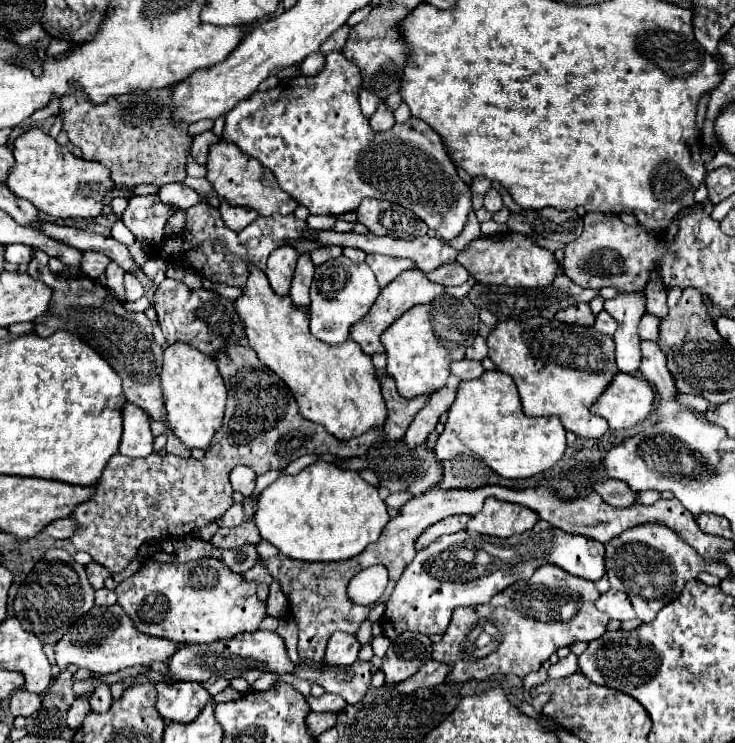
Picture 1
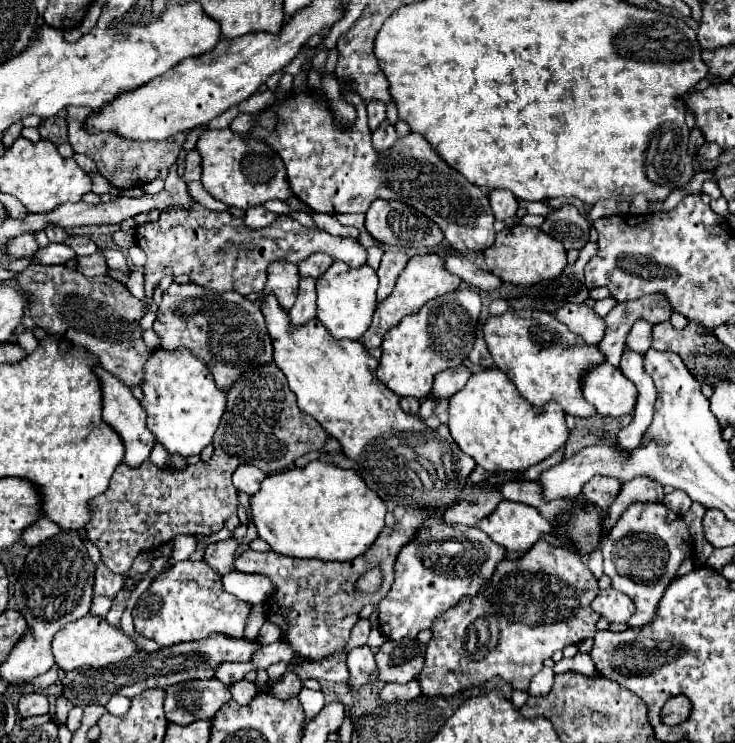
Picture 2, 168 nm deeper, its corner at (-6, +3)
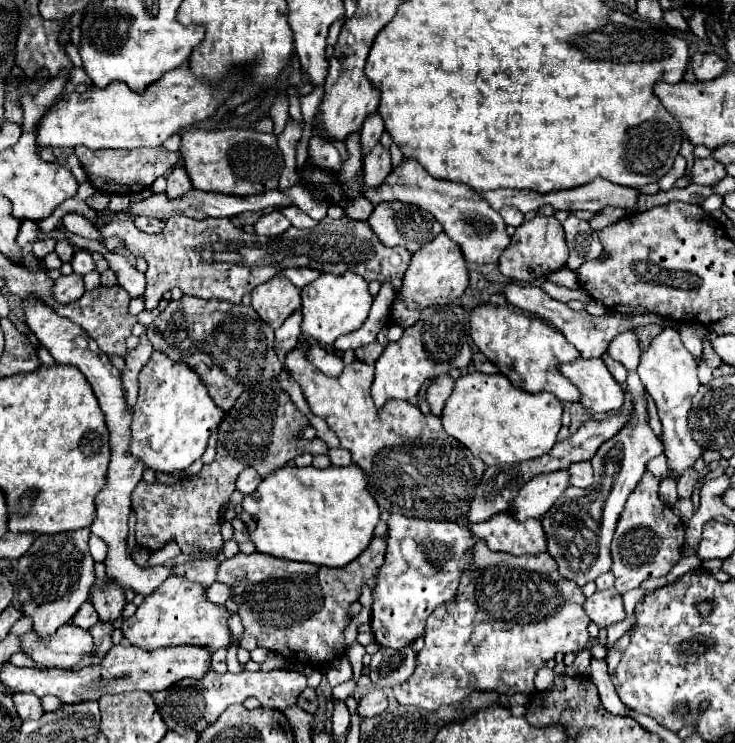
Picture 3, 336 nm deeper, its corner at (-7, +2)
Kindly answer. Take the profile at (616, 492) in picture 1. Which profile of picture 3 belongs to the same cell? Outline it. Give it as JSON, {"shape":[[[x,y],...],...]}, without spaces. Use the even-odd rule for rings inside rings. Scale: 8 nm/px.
{"shape":[[[575,463],[569,465],[569,483],[575,487],[589,487],[593,483],[591,463]]]}

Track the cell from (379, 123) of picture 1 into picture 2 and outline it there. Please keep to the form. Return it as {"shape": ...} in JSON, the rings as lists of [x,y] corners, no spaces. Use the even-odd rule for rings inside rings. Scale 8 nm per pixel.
{"shape":[[[384,120],[372,134],[372,144],[376,150],[386,150],[390,148],[394,142],[398,140],[398,134],[396,134],[396,128],[394,124],[390,124],[388,120]]]}

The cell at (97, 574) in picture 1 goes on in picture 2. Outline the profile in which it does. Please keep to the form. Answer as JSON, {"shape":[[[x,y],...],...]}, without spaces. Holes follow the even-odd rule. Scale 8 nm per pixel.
{"shape":[[[98,562],[96,564],[94,594],[102,594],[102,596],[114,598],[122,586],[124,586],[124,576],[122,574],[114,574],[112,570],[108,570],[104,566],[104,562]]]}

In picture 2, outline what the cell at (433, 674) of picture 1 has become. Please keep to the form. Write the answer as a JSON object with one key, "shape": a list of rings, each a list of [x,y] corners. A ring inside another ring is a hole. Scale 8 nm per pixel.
{"shape":[[[418,678],[410,680],[408,684],[386,684],[380,690],[382,700],[414,700],[422,694],[422,686],[418,684]]]}

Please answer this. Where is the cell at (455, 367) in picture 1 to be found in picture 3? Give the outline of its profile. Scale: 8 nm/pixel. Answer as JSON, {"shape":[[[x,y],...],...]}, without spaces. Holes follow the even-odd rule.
{"shape":[[[449,375],[433,379],[433,383],[427,387],[425,397],[427,397],[427,403],[429,403],[433,415],[437,415],[437,417],[441,415],[441,409],[443,409],[447,397],[451,395],[451,389],[453,389],[453,379]]]}

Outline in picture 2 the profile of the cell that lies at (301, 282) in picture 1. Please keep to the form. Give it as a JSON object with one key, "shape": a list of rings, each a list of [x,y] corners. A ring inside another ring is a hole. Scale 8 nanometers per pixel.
{"shape":[[[300,280],[300,290],[294,306],[290,308],[292,324],[306,324],[316,312],[316,280]]]}

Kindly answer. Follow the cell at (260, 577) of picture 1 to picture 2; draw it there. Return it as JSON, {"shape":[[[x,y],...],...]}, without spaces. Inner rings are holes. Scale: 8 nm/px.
{"shape":[[[234,570],[222,578],[226,592],[232,592],[238,600],[248,602],[254,606],[266,602],[268,596],[274,592],[274,584],[261,574],[244,574]]]}

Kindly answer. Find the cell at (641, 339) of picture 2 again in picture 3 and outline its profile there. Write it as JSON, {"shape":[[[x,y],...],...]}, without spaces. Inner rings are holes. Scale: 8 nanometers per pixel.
{"shape":[[[627,331],[627,333],[621,333],[619,337],[615,337],[615,341],[611,341],[611,345],[607,347],[607,355],[611,359],[619,361],[627,371],[635,371],[639,365],[639,355],[641,355],[635,333]]]}

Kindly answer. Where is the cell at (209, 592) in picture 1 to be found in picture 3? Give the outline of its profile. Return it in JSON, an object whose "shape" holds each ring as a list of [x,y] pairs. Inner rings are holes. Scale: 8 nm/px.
{"shape":[[[173,575],[167,581],[163,581],[163,585],[159,585],[155,593],[143,599],[133,617],[123,619],[121,631],[131,645],[149,651],[177,645],[199,645],[217,651],[219,647],[227,647],[229,643],[229,627],[225,611],[207,601],[205,587]]]}

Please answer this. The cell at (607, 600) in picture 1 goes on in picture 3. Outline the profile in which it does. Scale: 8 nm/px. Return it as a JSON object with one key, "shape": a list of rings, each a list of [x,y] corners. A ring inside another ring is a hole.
{"shape":[[[605,589],[605,591],[595,591],[583,605],[587,611],[589,619],[597,627],[609,627],[613,623],[619,623],[625,619],[625,609],[623,609],[623,599],[615,589]]]}

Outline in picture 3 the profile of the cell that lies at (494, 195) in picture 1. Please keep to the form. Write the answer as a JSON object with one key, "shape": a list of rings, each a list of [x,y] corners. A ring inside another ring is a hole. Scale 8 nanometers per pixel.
{"shape":[[[503,207],[499,213],[505,219],[505,223],[513,225],[513,227],[519,227],[525,221],[525,215],[519,209],[515,209],[515,207]]]}

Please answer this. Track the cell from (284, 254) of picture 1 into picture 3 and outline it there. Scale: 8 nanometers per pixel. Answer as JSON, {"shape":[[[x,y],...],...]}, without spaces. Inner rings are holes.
{"shape":[[[273,277],[251,291],[251,307],[263,321],[267,321],[267,325],[271,325],[271,329],[279,329],[293,311],[301,309],[301,289],[295,289],[295,285],[291,285],[285,277]]]}

